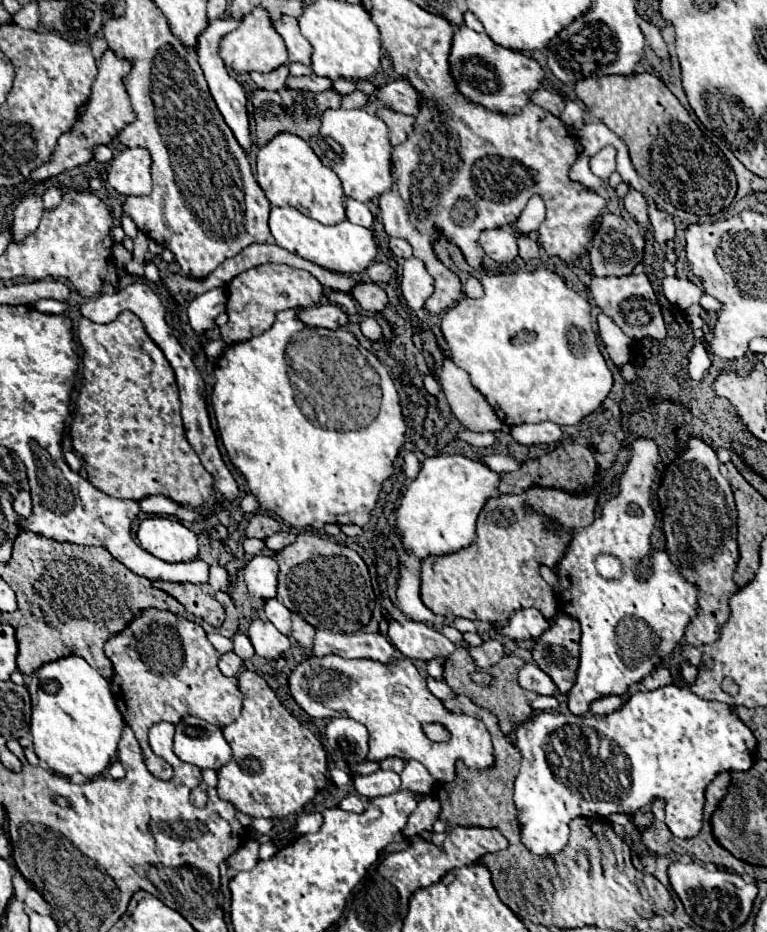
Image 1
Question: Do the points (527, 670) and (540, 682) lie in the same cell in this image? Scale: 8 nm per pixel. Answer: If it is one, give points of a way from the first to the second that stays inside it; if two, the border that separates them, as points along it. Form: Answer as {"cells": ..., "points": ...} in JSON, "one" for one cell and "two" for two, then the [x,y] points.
{"cells":"one","points":[[539,676]]}

